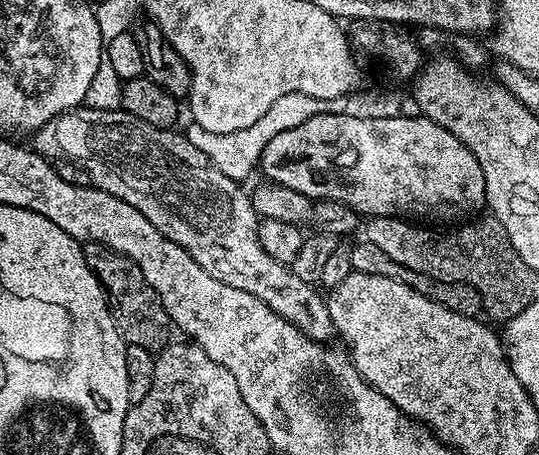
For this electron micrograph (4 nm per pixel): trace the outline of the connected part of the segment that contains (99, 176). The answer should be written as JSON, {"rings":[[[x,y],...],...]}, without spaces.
{"rings":[[[81,107],[58,115],[50,119],[50,123],[35,130],[31,134],[30,145],[46,158],[63,159],[81,165],[90,175],[95,188],[142,211],[142,215],[146,215],[146,219],[150,219],[150,223],[154,223],[154,227],[158,227],[158,231],[162,231],[166,239],[178,243],[178,247],[185,249],[190,259],[194,259],[194,263],[198,263],[198,267],[206,271],[206,275],[214,275],[218,283],[238,287],[238,291],[246,291],[262,299],[262,303],[266,303],[282,319],[301,329],[311,341],[331,342],[334,330],[328,302],[323,296],[316,294],[317,286],[298,279],[298,275],[294,275],[289,266],[278,263],[278,259],[270,259],[270,255],[262,251],[256,230],[258,214],[252,206],[251,196],[247,192],[240,193],[241,186],[234,179],[222,175],[222,171],[218,171],[218,167],[214,167],[214,163],[210,163],[210,159],[202,155],[202,151],[198,151],[198,147],[194,147],[194,143],[190,143],[183,132],[176,132],[175,128],[150,127],[150,123],[134,119],[134,115],[121,108]]]}

